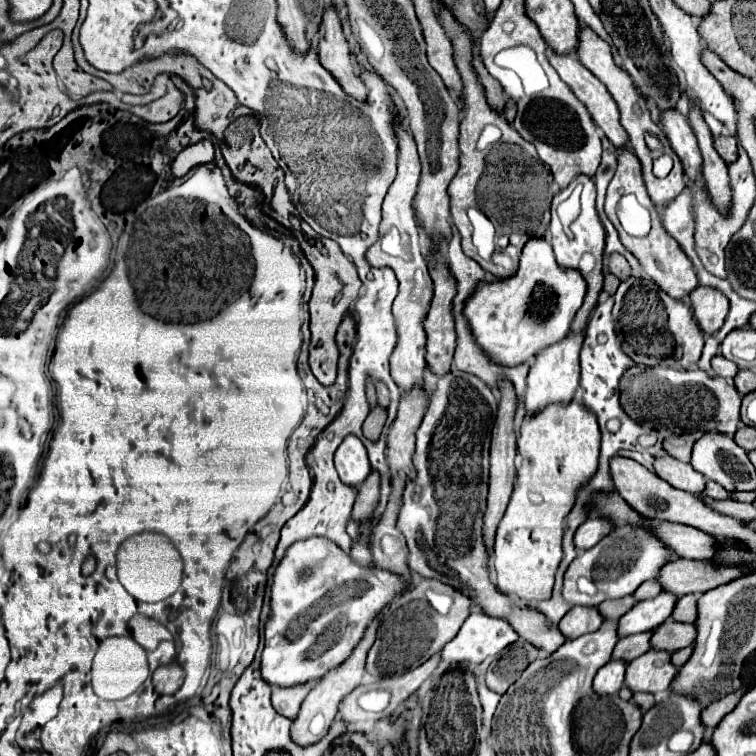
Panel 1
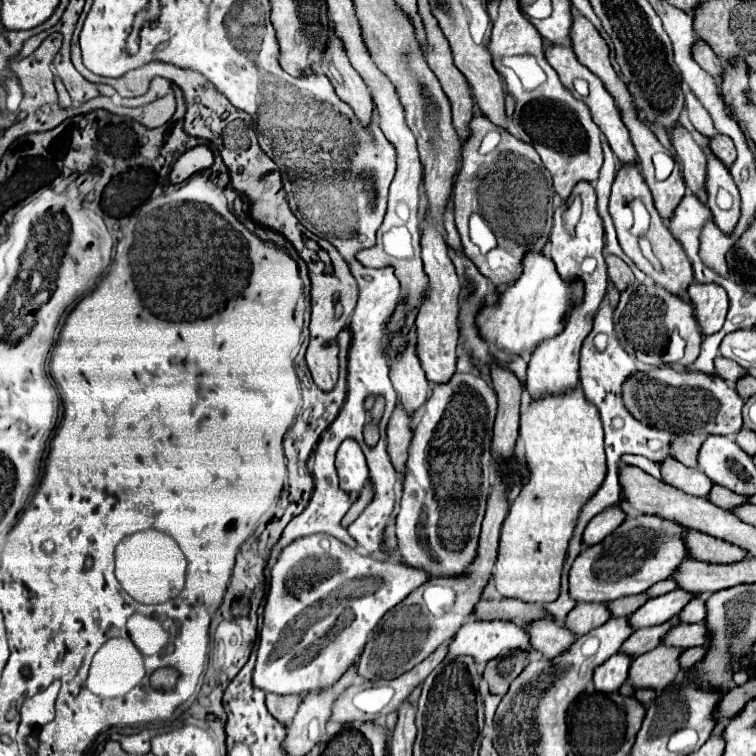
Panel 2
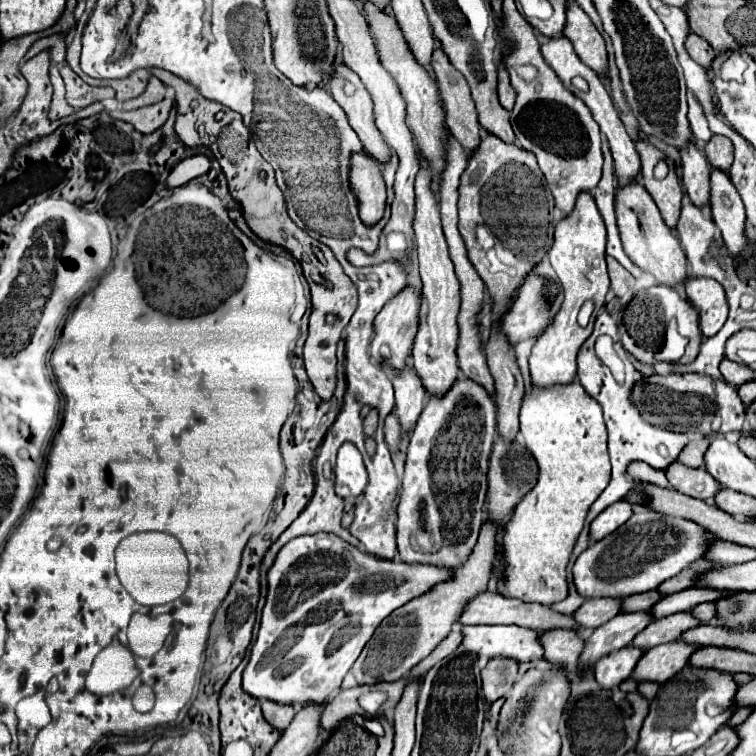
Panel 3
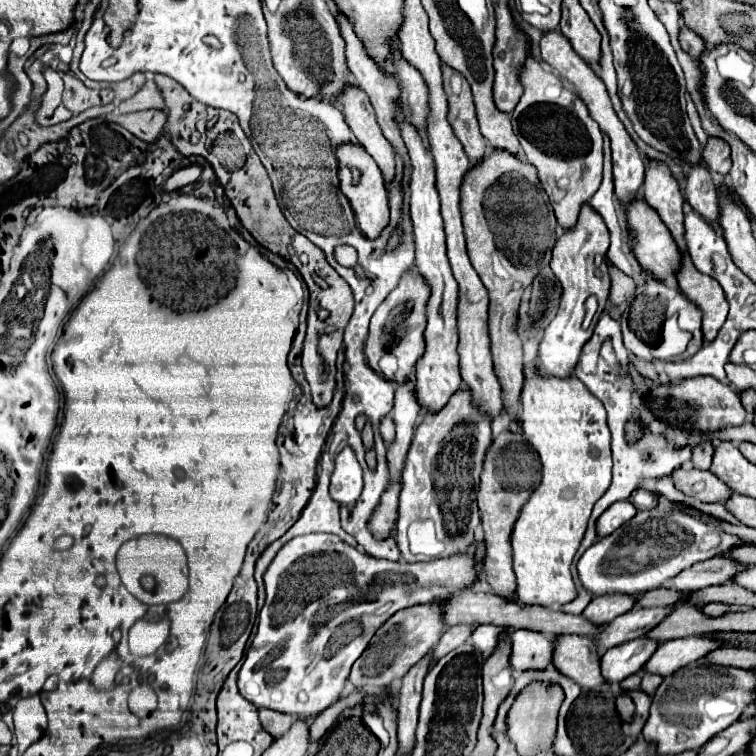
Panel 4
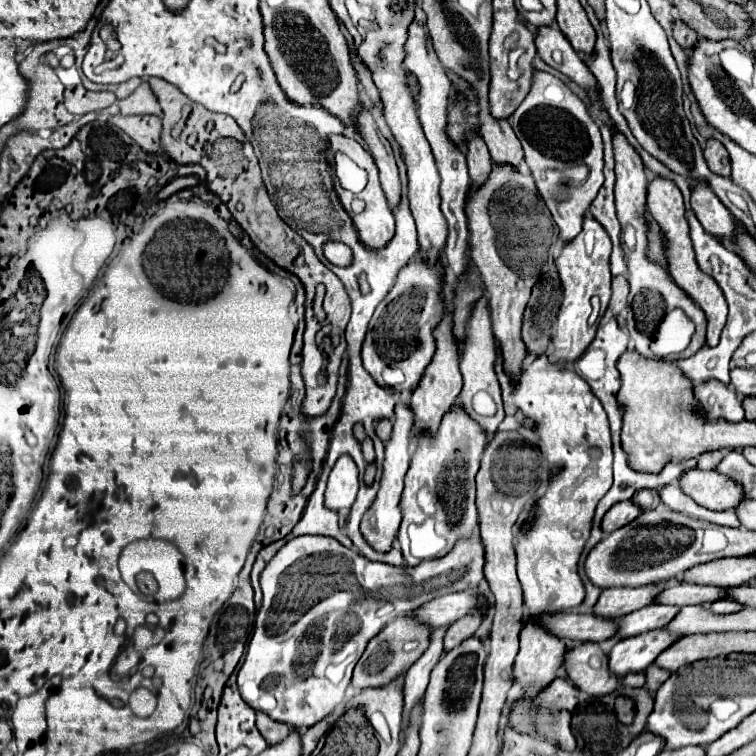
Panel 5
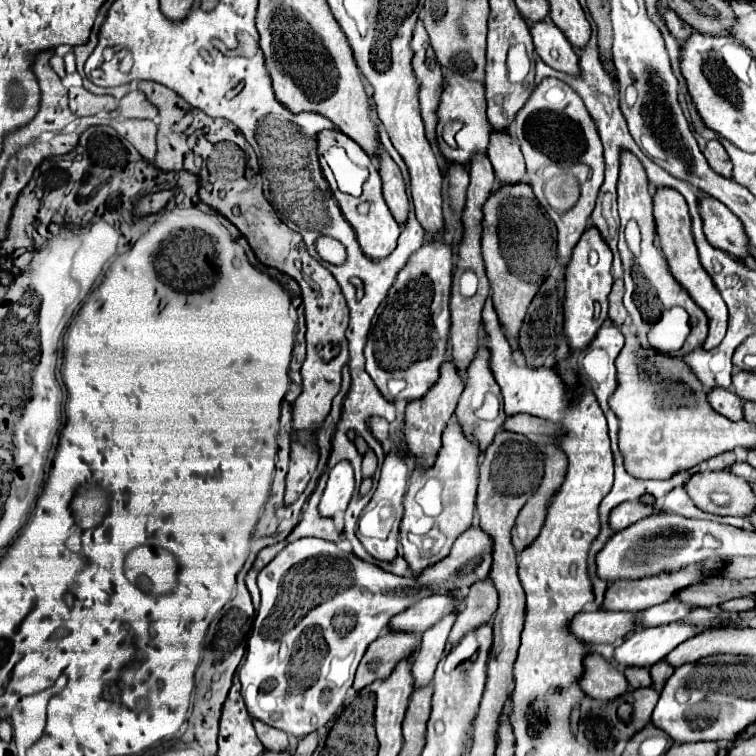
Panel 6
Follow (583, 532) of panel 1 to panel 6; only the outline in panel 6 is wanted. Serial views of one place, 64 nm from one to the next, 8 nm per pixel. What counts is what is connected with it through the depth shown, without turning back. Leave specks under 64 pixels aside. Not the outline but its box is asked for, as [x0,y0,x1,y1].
[608,502,656,532]

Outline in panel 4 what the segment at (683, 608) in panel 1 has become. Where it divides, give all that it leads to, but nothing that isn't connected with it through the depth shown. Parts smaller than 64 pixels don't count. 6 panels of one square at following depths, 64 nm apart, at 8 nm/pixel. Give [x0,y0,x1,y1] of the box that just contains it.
[700,602,730,618]

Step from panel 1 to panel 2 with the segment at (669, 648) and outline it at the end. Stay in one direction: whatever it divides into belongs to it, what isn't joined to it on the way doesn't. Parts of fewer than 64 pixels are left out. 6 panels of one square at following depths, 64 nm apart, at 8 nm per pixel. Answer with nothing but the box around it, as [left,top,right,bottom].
[660,624,704,648]

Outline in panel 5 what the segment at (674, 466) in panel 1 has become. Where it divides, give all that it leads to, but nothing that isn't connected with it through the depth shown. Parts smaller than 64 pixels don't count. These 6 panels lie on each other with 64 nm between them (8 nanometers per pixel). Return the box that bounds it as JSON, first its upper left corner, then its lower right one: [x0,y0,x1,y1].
[680,468,744,510]

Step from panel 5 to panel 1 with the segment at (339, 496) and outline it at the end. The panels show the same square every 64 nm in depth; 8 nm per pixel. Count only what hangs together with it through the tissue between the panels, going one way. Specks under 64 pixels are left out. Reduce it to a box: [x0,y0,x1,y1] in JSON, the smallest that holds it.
[336,434,372,486]

